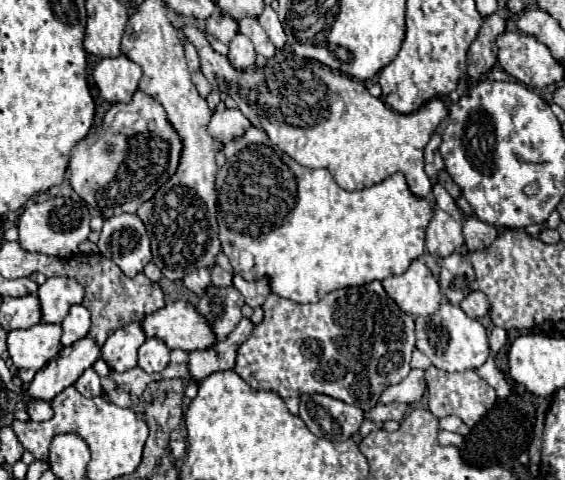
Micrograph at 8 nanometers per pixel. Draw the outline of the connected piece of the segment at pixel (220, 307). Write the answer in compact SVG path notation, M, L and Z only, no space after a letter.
M209 285L205 293L199 297L197 311L213 327L217 341L223 341L241 321L241 305L243 297L233 285L231 287Z

